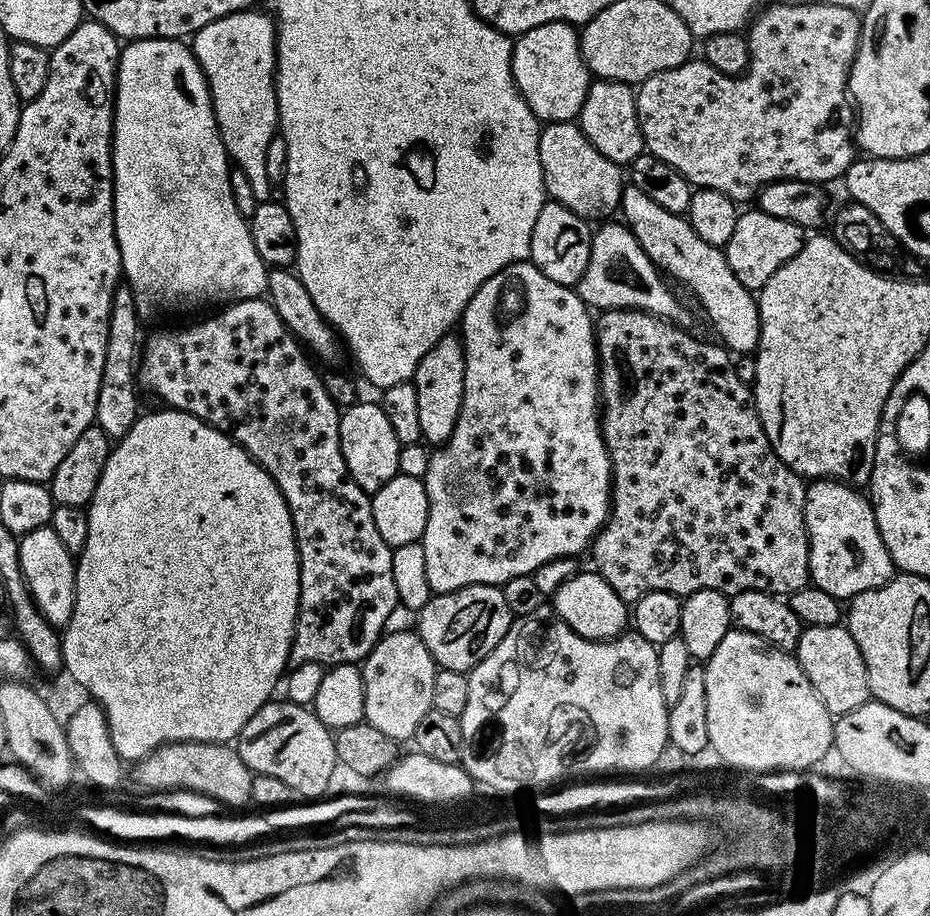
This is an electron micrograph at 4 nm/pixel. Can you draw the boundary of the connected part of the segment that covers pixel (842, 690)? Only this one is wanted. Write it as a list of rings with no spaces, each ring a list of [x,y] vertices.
[[[840,624],[805,627],[794,655],[810,686],[814,686],[818,698],[822,698],[826,710],[833,717],[846,714],[869,700],[866,662],[862,662],[862,650],[858,650],[858,642],[854,642],[847,627]]]

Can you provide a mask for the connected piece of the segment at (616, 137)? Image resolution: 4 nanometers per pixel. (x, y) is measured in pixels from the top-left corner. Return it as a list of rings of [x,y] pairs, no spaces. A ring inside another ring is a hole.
[[[593,79],[588,86],[586,102],[582,102],[578,123],[582,134],[590,138],[594,150],[598,150],[598,154],[606,154],[610,162],[627,166],[634,162],[634,158],[645,155],[644,135],[636,109],[636,93],[631,84]]]

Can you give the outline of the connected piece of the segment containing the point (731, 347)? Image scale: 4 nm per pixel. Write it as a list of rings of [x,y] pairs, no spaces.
[[[631,183],[624,189],[618,212],[661,273],[685,284],[696,295],[701,310],[720,335],[719,343],[732,354],[755,353],[760,345],[760,305],[753,289],[742,286],[742,282],[734,278],[734,270],[730,270],[730,262],[726,262],[723,251],[710,246],[710,242],[702,242],[687,218],[662,210],[658,202],[650,202],[650,198]]]

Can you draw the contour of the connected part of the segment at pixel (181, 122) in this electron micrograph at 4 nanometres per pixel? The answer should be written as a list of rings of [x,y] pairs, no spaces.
[[[159,36],[158,38],[150,38],[149,40],[134,40],[125,43],[120,50],[120,61],[116,67],[116,86],[114,89],[114,122],[112,123],[112,193],[114,194],[114,230],[118,238],[118,250],[120,251],[120,266],[122,269],[123,279],[131,288],[133,300],[136,303],[136,312],[142,318],[148,318],[159,308],[176,308],[179,304],[216,304],[212,306],[220,306],[225,302],[235,302],[238,300],[254,300],[263,297],[268,290],[268,273],[269,265],[264,263],[264,259],[258,254],[258,250],[254,246],[254,238],[249,221],[242,214],[238,214],[238,206],[234,206],[234,194],[230,194],[230,174],[228,173],[230,161],[228,152],[224,148],[224,143],[220,137],[220,131],[216,125],[216,115],[212,109],[212,99],[208,93],[208,84],[204,81],[202,70],[198,66],[196,56],[192,52],[191,47],[184,40],[167,40]]]

